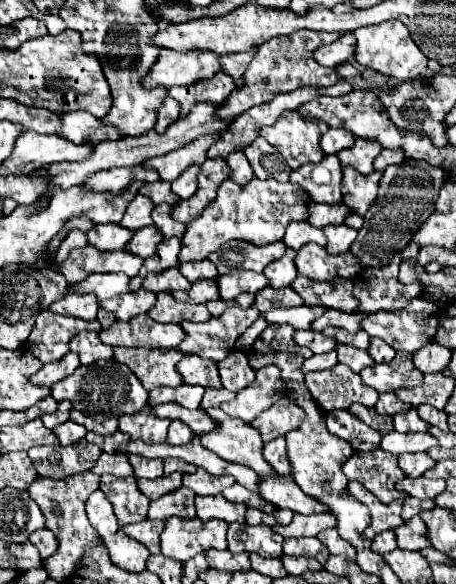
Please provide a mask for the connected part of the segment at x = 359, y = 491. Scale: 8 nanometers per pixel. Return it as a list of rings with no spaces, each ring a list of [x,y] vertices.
[[[349,483],[347,493],[351,493],[351,497],[361,501],[371,513],[371,525],[365,529],[365,539],[373,539],[381,531],[403,525],[403,519],[401,519],[403,499],[395,499],[393,503],[385,505],[377,501],[377,497],[373,497],[373,493],[369,493],[363,485],[357,485],[357,483]]]

